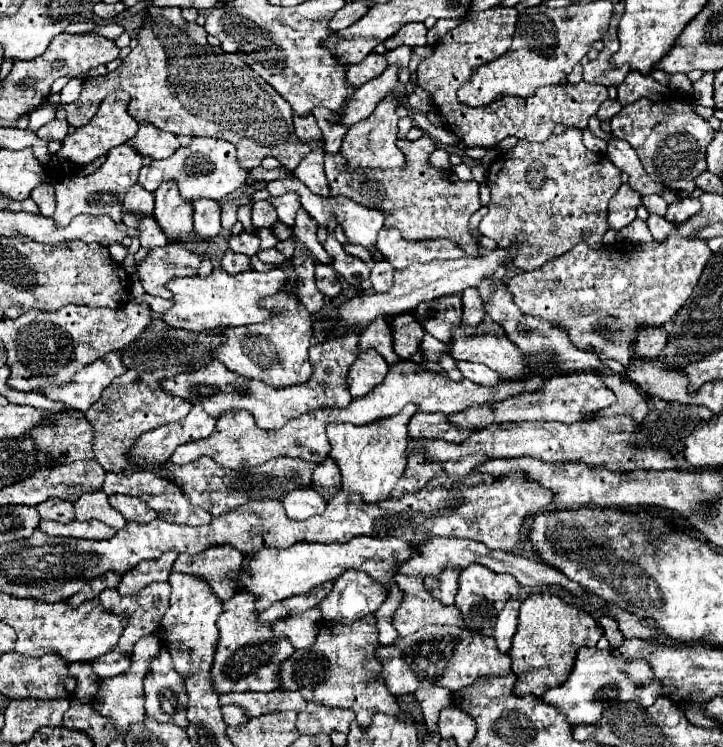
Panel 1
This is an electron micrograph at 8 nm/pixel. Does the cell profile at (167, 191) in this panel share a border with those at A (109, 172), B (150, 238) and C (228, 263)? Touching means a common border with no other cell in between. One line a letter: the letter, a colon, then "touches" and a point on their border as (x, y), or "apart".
A: apart
B: touches (160, 228)
C: apart

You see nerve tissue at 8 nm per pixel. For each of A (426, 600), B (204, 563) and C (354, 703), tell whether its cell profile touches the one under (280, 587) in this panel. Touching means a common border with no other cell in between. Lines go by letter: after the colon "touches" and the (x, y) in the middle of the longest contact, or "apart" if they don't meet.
A: touches (397, 607)
B: touches (235, 573)
C: touches (377, 627)

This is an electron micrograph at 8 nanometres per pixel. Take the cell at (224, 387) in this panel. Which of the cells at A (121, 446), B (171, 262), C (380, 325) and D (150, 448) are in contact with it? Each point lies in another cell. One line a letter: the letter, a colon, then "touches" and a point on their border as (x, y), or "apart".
A: touches (174, 376)
B: apart
C: touches (357, 341)
D: touches (204, 410)

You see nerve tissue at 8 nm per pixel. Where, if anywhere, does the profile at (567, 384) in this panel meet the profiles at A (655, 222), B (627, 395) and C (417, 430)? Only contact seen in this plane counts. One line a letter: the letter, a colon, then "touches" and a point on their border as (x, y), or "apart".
A: apart
B: touches (611, 390)
C: touches (457, 426)

